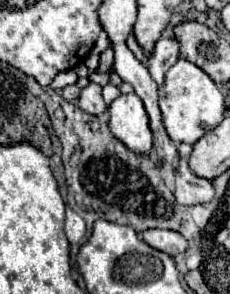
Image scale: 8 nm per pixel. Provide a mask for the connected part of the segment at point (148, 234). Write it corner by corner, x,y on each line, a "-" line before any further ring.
151,228
151,230
141,232
141,238
149,246
153,246
153,248
157,248
161,252
167,252
169,256
177,256
177,254
181,254
181,252
187,250
187,240
179,232
175,232
175,230

